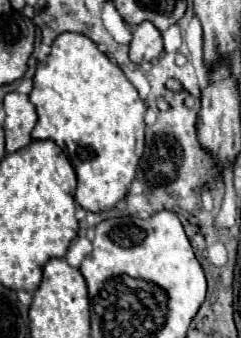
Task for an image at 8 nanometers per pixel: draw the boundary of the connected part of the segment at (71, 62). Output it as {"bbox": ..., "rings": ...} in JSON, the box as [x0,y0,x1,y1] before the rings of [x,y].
{"bbox":[29,32,145,212],"rings":[[[63,32],[53,40],[49,56],[37,64],[29,100],[39,116],[31,136],[53,140],[67,152],[77,174],[77,204],[89,212],[113,208],[127,194],[145,148],[145,102],[123,70],[85,34]]]}

